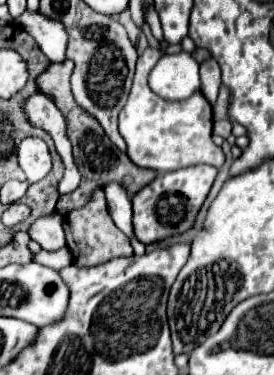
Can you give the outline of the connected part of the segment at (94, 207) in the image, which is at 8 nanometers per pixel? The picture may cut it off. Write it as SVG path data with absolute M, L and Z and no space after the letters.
M91 194L91 200L77 210L71 210L69 214L65 214L65 232L67 232L67 246L71 248L73 254L73 262L77 266L97 266L103 264L111 258L117 256L131 256L133 248L129 244L129 238L123 236L123 232L119 232L119 228L115 228L109 212L107 212L107 202L105 202L105 194Z

